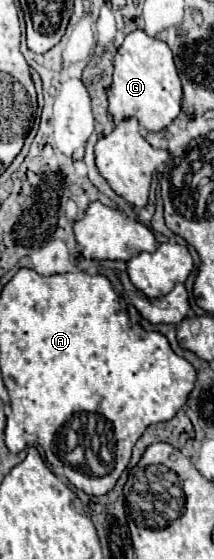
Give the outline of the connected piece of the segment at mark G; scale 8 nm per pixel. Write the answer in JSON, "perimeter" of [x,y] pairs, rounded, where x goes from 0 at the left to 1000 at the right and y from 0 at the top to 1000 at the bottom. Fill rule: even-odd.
{"perimeter":[[[659,50],[584,64],[528,104],[528,147],[500,161],[509,204],[537,218],[584,208],[631,208],[650,222],[706,236],[771,233],[846,200],[846,143],[808,114],[790,82],[734,68],[687,64]]]}

